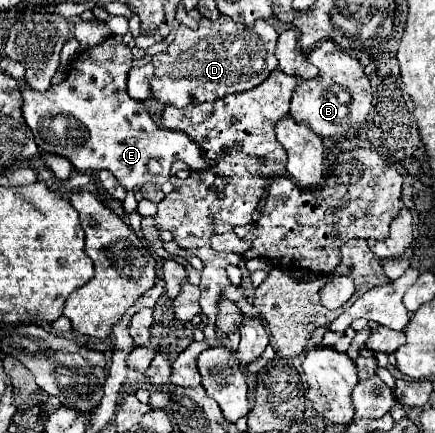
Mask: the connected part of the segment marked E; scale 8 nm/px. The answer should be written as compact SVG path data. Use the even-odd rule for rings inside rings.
M110 35L104 43L82 51L80 57L76 59L76 63L72 65L68 77L58 85L50 85L50 89L46 93L38 93L38 91L30 89L28 85L20 83L22 115L34 133L38 149L42 153L54 153L54 155L66 157L78 171L108 169L128 191L132 191L134 187L142 187L144 183L162 185L164 181L170 179L170 167L178 159L184 161L194 171L206 169L208 163L202 159L198 145L188 135L184 135L180 131L168 131L168 129L158 127L152 121L152 117L148 115L148 111L142 107L142 103L134 101L126 93L126 75L132 67L132 59L134 59L132 51L128 45L122 43L122 37ZM58 115L68 119L68 127L42 127L46 117L54 119Z

